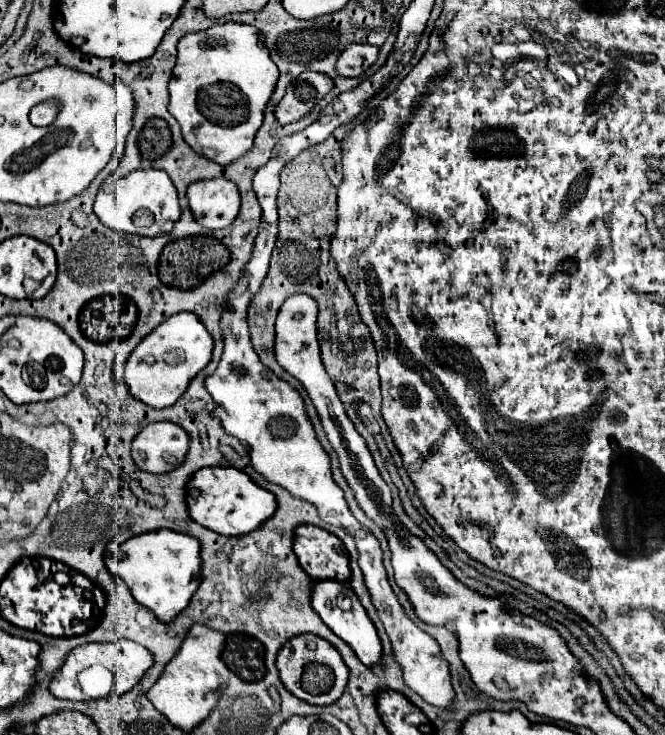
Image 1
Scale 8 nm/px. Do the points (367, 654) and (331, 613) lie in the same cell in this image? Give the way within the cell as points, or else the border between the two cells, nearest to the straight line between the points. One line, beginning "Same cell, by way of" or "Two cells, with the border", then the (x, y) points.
Same cell, by way of (354, 631)

